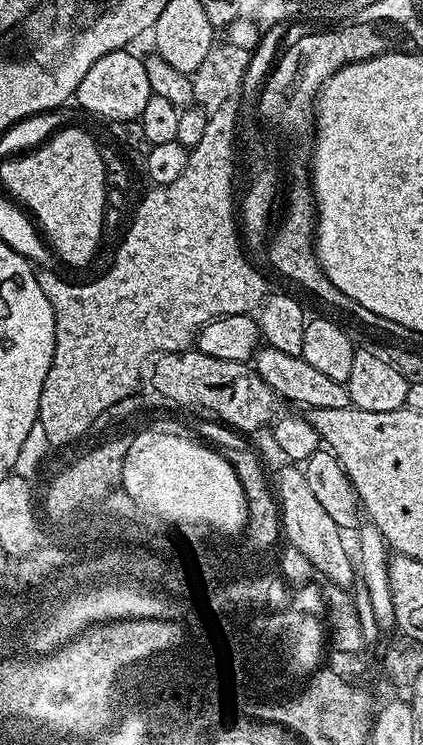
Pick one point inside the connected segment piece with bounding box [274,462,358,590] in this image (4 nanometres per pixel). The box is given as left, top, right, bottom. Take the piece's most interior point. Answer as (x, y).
(305, 524)

